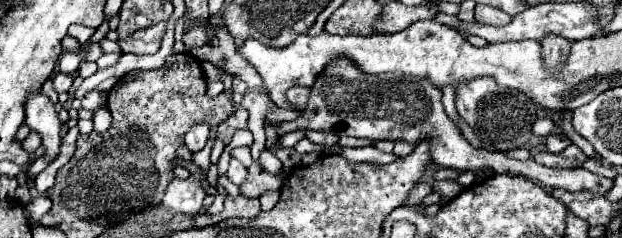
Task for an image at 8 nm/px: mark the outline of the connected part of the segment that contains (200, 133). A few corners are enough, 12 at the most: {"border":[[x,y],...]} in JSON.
{"border":[[196,123],[186,131],[184,145],[192,153],[206,145],[208,123]]}

